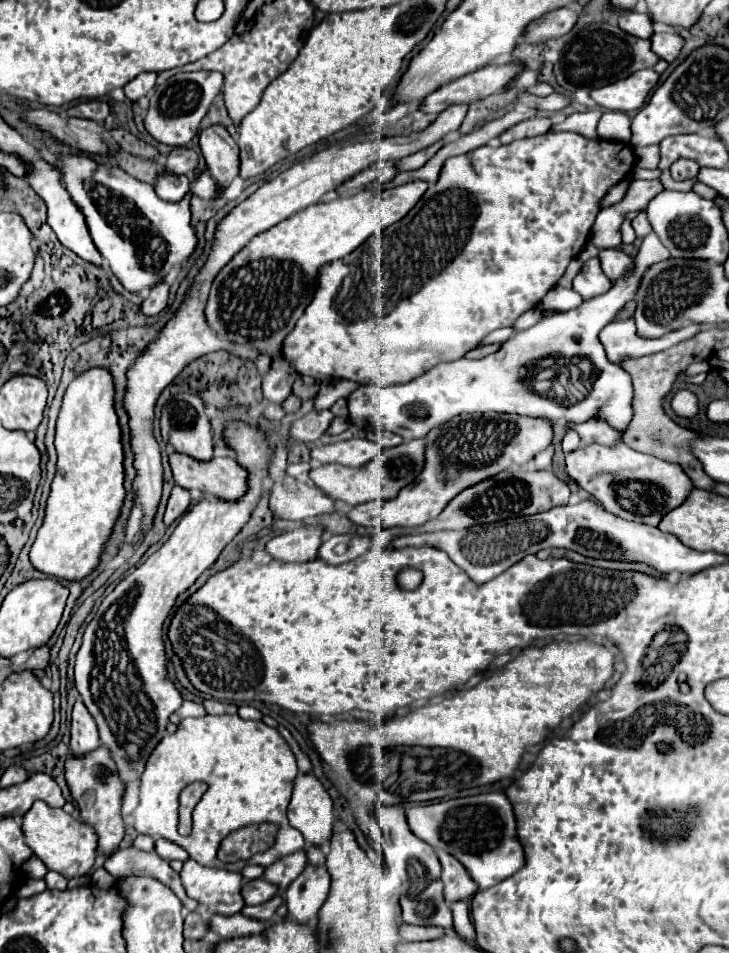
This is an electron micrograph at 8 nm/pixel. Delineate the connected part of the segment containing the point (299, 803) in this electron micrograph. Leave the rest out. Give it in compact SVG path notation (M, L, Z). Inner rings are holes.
M298 774L294 780L292 800L288 806L290 824L306 836L308 844L322 846L330 840L336 818L332 798L314 774Z

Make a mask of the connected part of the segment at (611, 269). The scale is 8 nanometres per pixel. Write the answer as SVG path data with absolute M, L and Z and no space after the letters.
M600 250L600 262L602 262L602 270L604 274L612 280L612 284L618 280L618 278L624 278L632 272L632 262L634 258L624 254L622 250Z

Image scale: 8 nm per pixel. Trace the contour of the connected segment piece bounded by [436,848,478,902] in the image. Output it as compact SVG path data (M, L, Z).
M438 848L438 858L442 862L442 882L444 882L444 898L446 902L466 900L470 902L472 896L478 892L478 884L470 878L468 870L446 850Z

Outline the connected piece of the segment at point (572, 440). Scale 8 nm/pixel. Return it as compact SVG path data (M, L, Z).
M574 430L566 432L566 436L562 438L562 450L564 450L564 452L572 452L572 450L576 450L578 446L580 446L580 436L578 436Z

